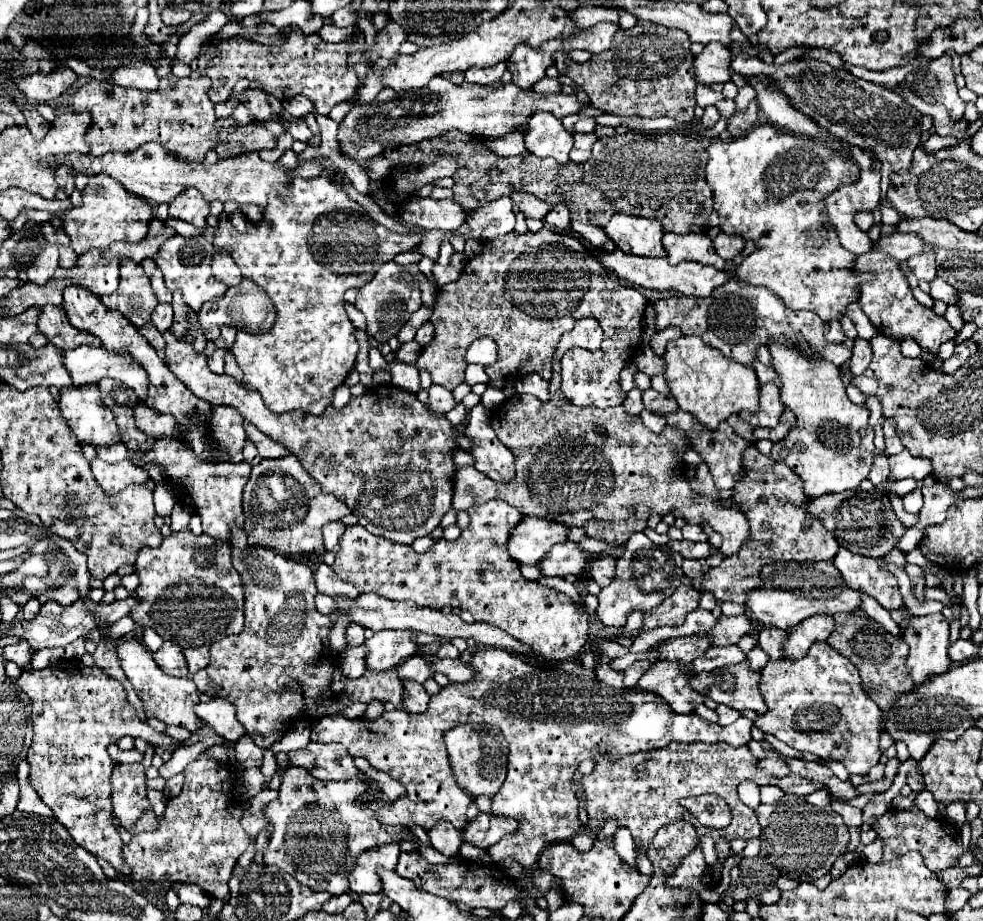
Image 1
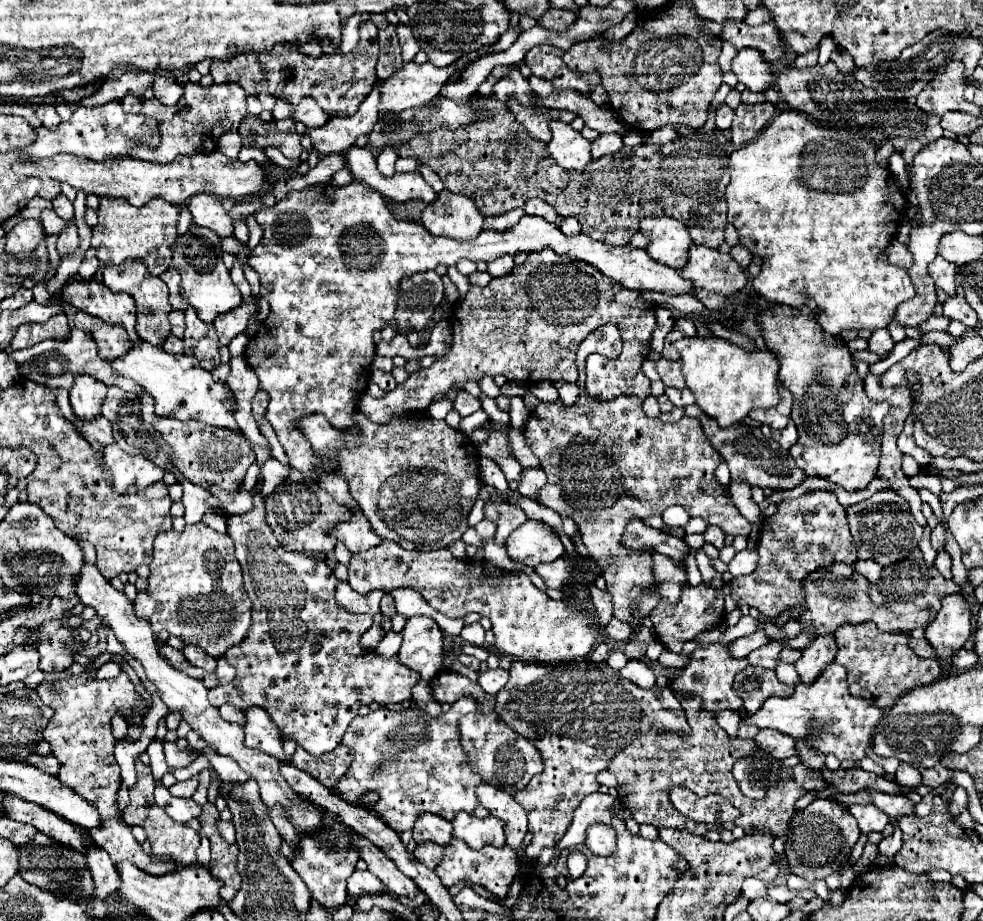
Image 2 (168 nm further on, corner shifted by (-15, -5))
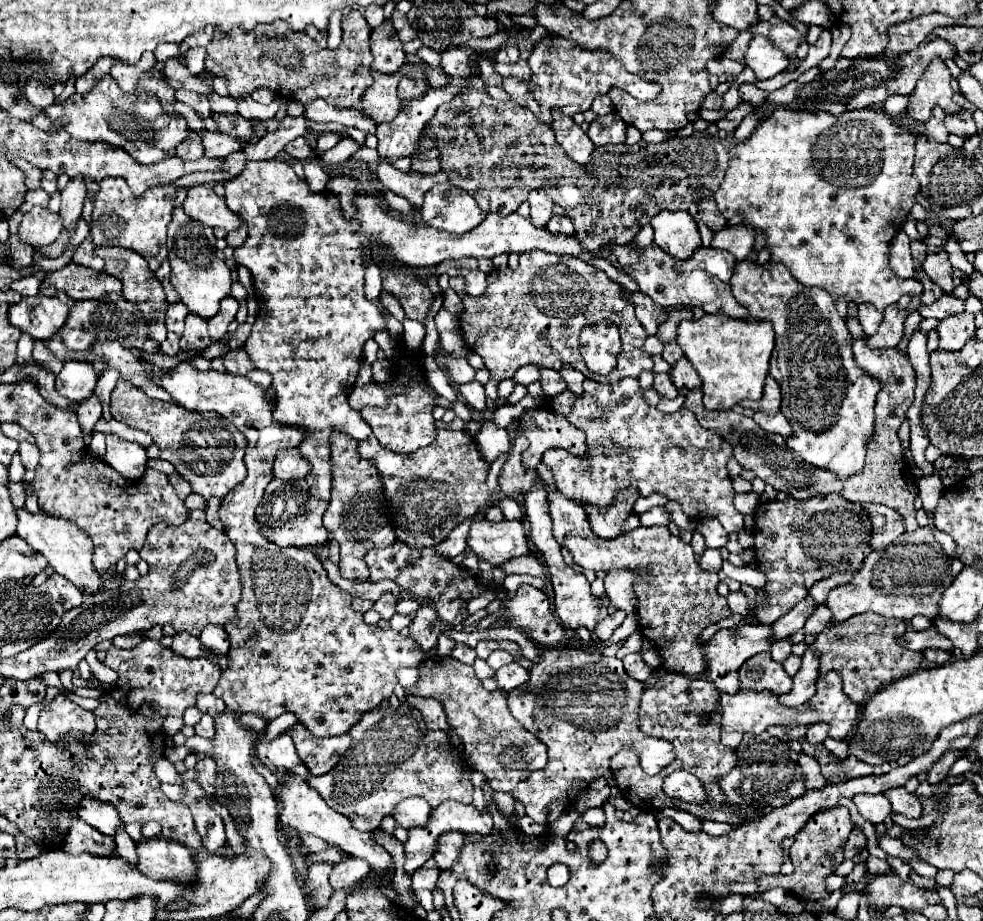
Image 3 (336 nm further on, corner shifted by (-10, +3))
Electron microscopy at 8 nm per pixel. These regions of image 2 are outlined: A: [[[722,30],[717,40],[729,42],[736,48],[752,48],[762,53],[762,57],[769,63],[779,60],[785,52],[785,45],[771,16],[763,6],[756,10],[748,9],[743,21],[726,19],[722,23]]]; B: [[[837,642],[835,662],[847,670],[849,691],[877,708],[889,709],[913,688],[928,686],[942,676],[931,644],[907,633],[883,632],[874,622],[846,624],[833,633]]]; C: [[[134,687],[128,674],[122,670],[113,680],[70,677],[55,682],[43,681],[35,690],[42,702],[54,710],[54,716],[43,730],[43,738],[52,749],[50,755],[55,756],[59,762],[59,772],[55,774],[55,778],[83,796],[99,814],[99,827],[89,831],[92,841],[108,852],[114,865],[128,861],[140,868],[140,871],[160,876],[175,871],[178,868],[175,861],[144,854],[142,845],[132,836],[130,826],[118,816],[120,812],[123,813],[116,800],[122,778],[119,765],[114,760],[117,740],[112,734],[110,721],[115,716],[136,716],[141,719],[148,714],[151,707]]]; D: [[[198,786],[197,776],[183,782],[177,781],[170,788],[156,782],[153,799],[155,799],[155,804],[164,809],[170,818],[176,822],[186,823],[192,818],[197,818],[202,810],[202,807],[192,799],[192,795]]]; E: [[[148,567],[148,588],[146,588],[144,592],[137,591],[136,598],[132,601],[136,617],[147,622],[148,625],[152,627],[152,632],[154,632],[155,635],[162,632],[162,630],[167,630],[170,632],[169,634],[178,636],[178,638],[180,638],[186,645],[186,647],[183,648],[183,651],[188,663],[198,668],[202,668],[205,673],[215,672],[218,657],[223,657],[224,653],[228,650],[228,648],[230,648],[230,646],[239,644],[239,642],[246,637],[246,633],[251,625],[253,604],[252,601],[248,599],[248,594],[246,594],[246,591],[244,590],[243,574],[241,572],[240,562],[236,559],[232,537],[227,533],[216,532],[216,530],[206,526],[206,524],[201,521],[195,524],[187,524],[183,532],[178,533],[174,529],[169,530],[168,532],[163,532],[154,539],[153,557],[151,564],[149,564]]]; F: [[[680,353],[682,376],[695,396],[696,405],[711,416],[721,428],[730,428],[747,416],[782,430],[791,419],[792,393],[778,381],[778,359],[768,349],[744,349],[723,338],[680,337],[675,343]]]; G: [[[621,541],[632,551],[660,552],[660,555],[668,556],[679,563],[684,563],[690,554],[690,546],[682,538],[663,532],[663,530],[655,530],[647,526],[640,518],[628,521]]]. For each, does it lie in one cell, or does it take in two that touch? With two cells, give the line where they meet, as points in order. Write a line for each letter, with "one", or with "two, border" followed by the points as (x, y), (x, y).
A: two, border (742, 21), (750, 25), (770, 21)
B: two, border (909, 636), (908, 646), (913, 651), (924, 658), (931, 657), (936, 659)
C: one
D: two, border (168, 788), (176, 796), (191, 797)
E: two, border (186, 646), (189, 644), (199, 645), (209, 655), (217, 657)
F: two, border (779, 383), (777, 385), (778, 402), (767, 409), (752, 409), (748, 413), (749, 415)
G: one

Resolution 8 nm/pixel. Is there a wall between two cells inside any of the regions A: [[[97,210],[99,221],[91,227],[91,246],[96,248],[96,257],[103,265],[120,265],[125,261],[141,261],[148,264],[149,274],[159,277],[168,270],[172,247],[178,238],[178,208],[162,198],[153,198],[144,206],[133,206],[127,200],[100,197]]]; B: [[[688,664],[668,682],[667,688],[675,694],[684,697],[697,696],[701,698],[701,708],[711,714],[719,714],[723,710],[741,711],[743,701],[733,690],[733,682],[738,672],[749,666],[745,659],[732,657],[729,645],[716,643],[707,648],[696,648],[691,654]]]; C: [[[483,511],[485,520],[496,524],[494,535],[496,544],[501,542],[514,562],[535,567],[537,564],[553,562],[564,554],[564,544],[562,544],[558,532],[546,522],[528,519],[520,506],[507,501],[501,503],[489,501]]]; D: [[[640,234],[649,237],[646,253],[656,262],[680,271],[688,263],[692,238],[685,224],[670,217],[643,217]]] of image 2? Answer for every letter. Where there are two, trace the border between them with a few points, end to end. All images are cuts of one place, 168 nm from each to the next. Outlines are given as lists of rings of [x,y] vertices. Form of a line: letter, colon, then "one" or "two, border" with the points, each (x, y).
A: one
B: one
C: two, border (529, 519), (521, 523), (503, 541), (505, 547)
D: one

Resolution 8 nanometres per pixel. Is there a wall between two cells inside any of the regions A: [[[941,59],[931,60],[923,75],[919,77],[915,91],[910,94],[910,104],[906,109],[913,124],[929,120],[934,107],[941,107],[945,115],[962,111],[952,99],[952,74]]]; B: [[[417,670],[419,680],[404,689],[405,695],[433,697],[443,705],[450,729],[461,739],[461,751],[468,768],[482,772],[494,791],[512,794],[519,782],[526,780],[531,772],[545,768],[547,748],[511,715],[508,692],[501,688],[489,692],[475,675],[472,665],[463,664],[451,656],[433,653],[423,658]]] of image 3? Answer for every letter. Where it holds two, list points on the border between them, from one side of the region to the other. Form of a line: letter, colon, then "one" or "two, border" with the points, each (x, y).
A: one
B: one

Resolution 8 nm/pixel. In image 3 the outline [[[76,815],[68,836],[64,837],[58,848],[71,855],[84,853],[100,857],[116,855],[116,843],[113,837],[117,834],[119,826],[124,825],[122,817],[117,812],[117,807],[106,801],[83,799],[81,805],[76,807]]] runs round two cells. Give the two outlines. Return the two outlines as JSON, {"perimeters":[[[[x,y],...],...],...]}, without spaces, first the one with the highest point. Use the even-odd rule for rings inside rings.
{"perimeters":[[[[83,799],[81,805],[76,807],[76,815],[106,836],[114,837],[117,830],[119,830],[119,826],[124,825],[123,820],[121,820],[122,817],[117,812],[117,807],[114,804],[106,803],[106,801]]],[[[76,816],[68,836],[64,837],[58,848],[71,855],[89,853],[92,856],[108,857],[116,855],[115,844],[115,838],[103,835]]]]}

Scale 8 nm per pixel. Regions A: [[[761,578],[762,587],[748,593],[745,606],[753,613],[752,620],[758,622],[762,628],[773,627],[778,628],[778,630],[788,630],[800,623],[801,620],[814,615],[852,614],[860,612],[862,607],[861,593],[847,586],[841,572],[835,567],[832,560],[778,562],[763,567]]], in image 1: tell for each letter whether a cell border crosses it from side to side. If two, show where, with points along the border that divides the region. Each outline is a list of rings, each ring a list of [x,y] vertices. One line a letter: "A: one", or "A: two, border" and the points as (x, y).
A: one

